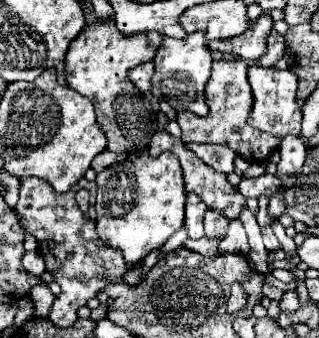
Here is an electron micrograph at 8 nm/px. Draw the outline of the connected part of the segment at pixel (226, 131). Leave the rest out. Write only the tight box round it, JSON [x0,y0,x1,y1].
[176,61,280,163]

